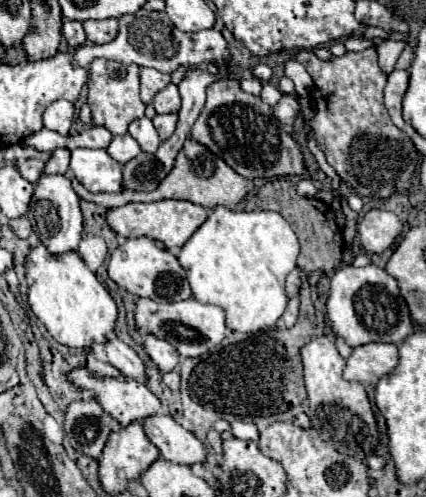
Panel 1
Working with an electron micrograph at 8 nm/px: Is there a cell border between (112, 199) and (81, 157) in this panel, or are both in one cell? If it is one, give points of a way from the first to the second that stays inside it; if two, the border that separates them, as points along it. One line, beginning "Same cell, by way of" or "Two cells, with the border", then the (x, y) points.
Two cells, with the border (70, 174), (73, 174), (75, 179), (91, 193), (118, 193), (123, 192), (123, 190)

